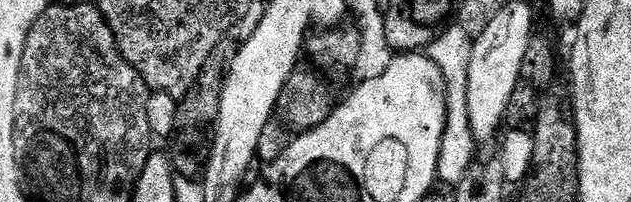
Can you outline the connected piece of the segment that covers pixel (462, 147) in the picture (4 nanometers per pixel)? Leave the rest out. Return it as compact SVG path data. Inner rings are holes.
M449 27L448 31L430 45L433 62L442 70L448 87L448 130L444 133L440 164L436 167L439 183L457 186L466 176L468 168L478 156L478 141L472 134L470 110L468 109L468 79L470 78L470 58L473 41L459 27Z

